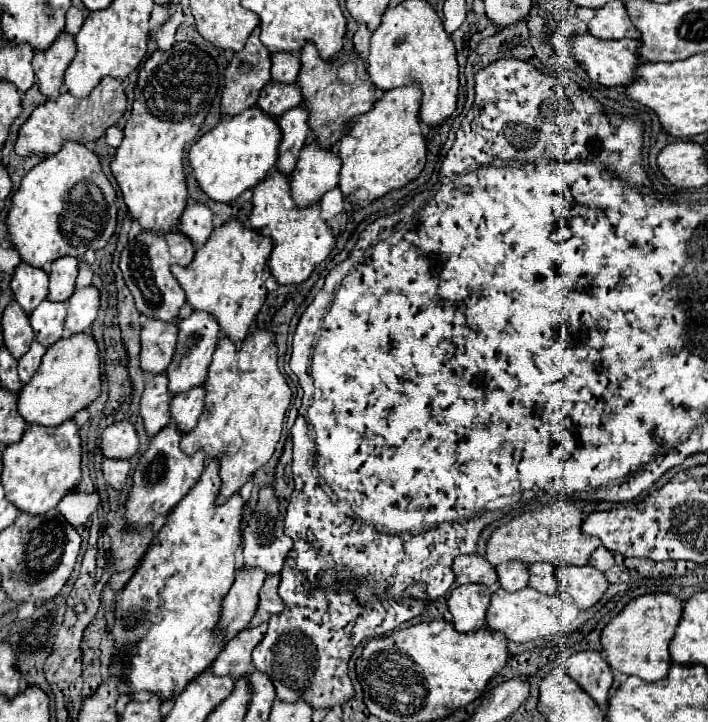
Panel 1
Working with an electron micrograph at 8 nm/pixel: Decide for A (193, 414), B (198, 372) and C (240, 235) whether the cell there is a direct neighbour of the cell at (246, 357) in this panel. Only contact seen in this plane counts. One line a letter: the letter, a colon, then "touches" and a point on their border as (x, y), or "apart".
A: touches (201, 410)
B: touches (211, 359)
C: touches (233, 342)

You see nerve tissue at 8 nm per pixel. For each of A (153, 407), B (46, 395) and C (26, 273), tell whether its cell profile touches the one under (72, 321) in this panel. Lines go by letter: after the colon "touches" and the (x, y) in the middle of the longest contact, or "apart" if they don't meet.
A: apart
B: touches (78, 333)
C: apart

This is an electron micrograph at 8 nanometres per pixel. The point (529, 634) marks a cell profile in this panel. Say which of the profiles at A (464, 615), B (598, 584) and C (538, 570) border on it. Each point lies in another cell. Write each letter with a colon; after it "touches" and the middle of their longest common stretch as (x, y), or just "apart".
A: touches (488, 607)
B: touches (571, 599)
C: touches (541, 592)

